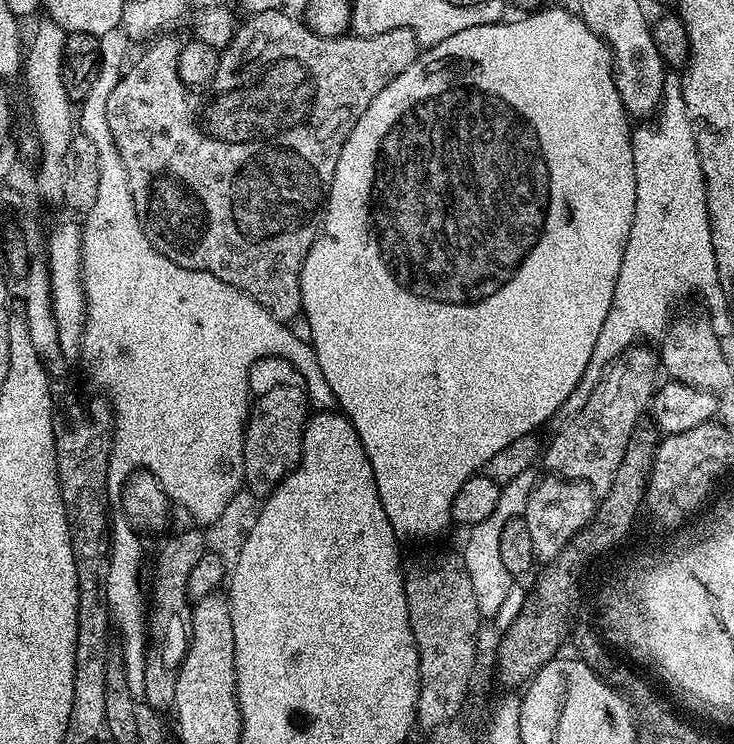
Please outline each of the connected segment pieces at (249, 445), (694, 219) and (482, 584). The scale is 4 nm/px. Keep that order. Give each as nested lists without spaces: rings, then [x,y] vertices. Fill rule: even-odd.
[[[259,360],[248,375],[248,383],[253,393],[264,393],[251,401],[248,425],[244,427],[244,484],[254,495],[266,498],[294,471],[300,460],[310,401],[302,374],[282,360]]]
[[[668,74],[664,77],[664,97],[651,122],[644,122],[632,130],[632,149],[634,150],[634,178],[636,179],[636,201],[634,202],[634,222],[630,226],[630,238],[626,238],[626,250],[622,254],[622,266],[618,270],[618,282],[614,286],[614,298],[610,302],[610,310],[606,314],[606,322],[602,322],[602,330],[598,334],[598,342],[594,342],[594,354],[590,354],[590,362],[586,366],[586,374],[570,390],[570,398],[558,406],[555,414],[557,421],[570,419],[582,406],[586,406],[586,398],[594,394],[594,386],[604,373],[604,367],[618,354],[622,354],[633,344],[648,342],[651,336],[663,337],[673,319],[672,307],[683,296],[691,292],[703,293],[706,286],[718,273],[712,231],[708,221],[708,203],[706,202],[706,186],[702,166],[698,158],[696,135],[692,129],[692,120],[686,110],[686,102],[682,99],[680,76]]]
[[[535,467],[522,470],[522,474],[503,484],[498,494],[498,506],[494,506],[488,518],[467,529],[468,541],[464,544],[464,550],[462,549],[462,557],[465,569],[469,572],[471,585],[474,586],[474,597],[481,617],[494,618],[501,609],[507,592],[513,588],[514,578],[506,570],[498,551],[498,534],[502,534],[502,526],[506,526],[506,522],[510,522],[513,516],[523,516],[526,502],[530,498],[530,490],[538,479],[536,471]]]

